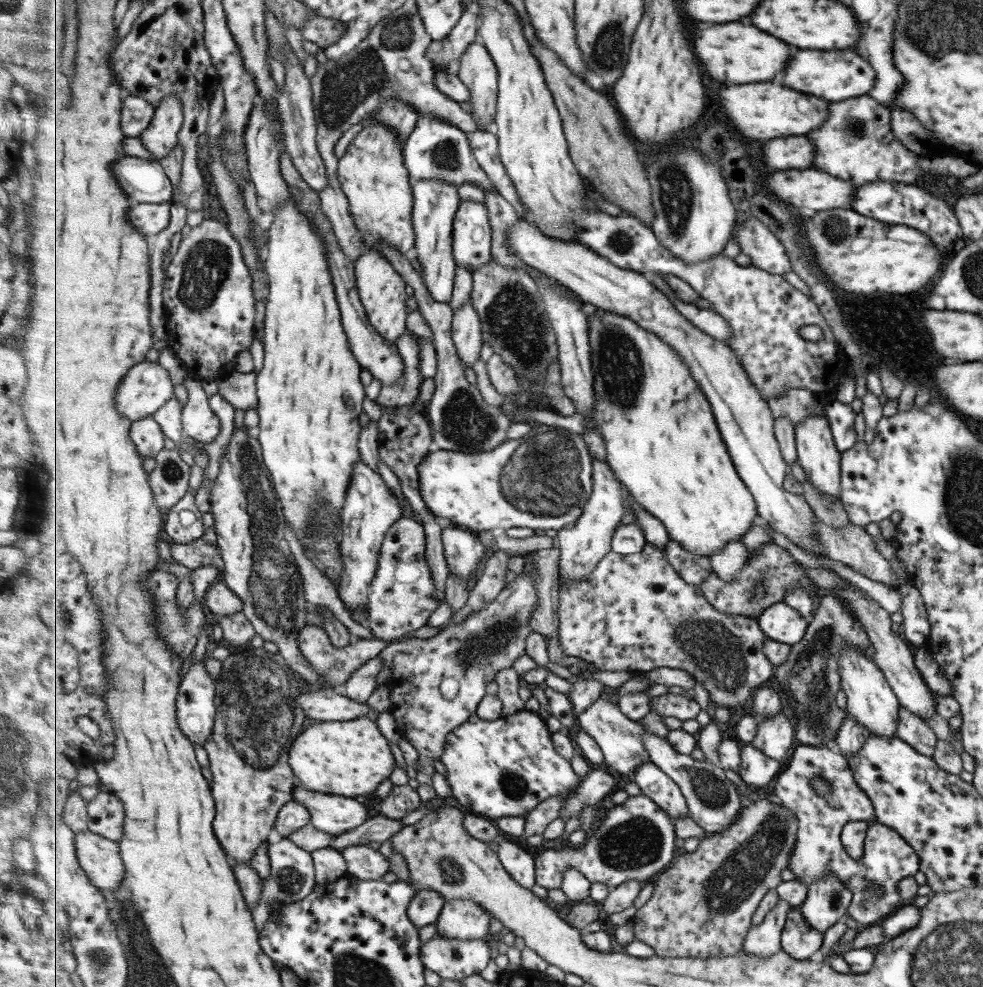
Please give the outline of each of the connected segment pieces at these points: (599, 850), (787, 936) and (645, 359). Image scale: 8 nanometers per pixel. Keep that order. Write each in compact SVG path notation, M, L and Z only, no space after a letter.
M644 795L631 796L621 806L613 807L601 818L601 824L596 830L591 830L588 839L581 848L567 846L561 850L548 849L536 857L536 882L545 889L561 888L564 881L564 872L576 868L591 882L601 882L608 888L619 886L630 880L639 880L646 884L651 876L659 870L665 870L675 860L675 823L668 811L652 798Z
M793 907L782 933L782 950L793 958L807 961L812 960L821 945L820 931L808 922L799 907Z
M602 309L595 314L594 318L589 318L596 388L596 405L592 412L581 414L575 411L570 416L561 416L551 410L530 410L527 406L506 403L506 413L515 419L533 420L581 435L591 427L599 429L605 438L607 462L616 477L638 500L639 505L665 523L670 538L676 539L689 552L711 557L724 550L731 541L743 540L751 526L761 521L756 498L737 472L717 424L712 403L700 389L700 383L693 379L689 364L659 334L645 330L632 318Z

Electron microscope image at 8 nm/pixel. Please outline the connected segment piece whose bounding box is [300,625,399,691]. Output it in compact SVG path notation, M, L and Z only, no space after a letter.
M307 625L303 630L302 633L300 634L300 649L301 652L305 655L305 658L308 659L310 662L310 665L318 672L318 674L321 674L321 677L319 678L319 681L325 681L326 680L326 686L325 688L335 688L336 690L339 690L339 686L341 686L341 691L345 684L347 684L347 681L351 678L351 675L356 671L359 670L364 664L367 664L372 658L375 658L376 656L379 656L381 652L383 652L383 649L388 645L391 644L393 641L397 641L399 638L396 640L381 640L381 639L375 639L375 638L358 638L355 642L349 644L349 646L346 646L345 648L337 648L333 643L332 640L330 639L329 633L323 628L323 627L317 627L315 625Z

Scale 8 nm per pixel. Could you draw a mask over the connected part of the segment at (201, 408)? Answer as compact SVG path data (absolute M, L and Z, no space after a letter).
M191 375L183 383L187 390L188 398L182 412L182 423L185 436L190 436L202 443L215 442L221 434L222 422L213 412L207 398L207 392L201 387L201 380Z

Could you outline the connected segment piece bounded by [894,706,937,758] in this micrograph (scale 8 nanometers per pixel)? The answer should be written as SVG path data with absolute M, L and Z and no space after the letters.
M899 706L897 709L897 729L894 736L922 756L932 758L937 738L919 717Z

